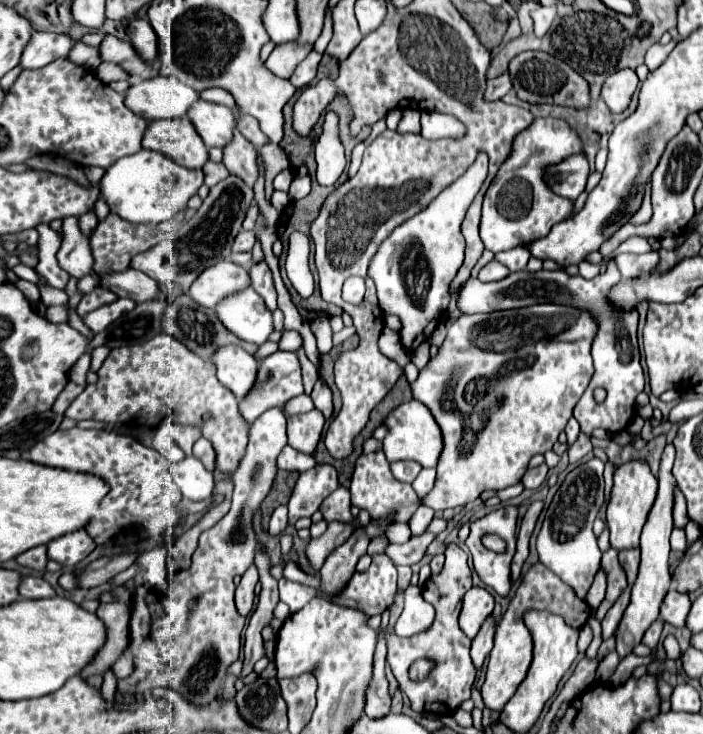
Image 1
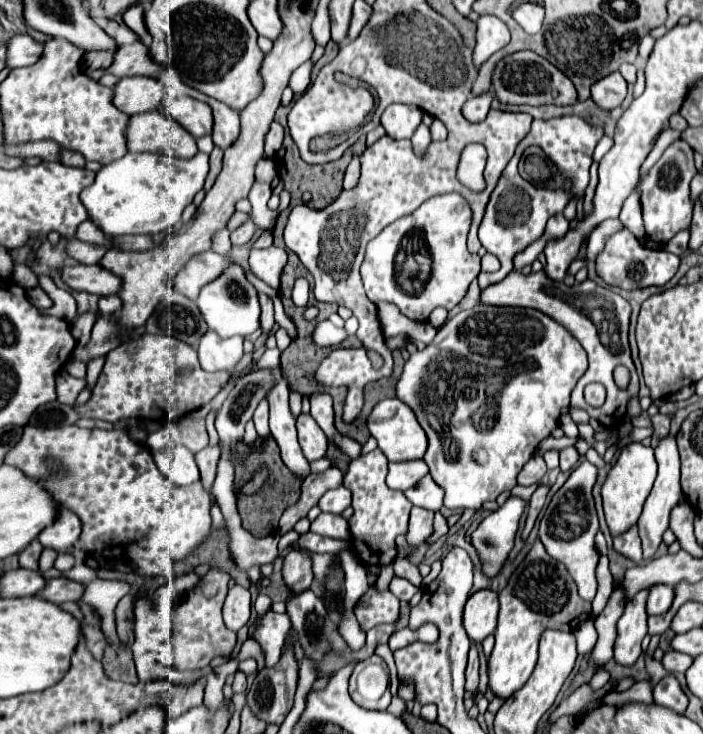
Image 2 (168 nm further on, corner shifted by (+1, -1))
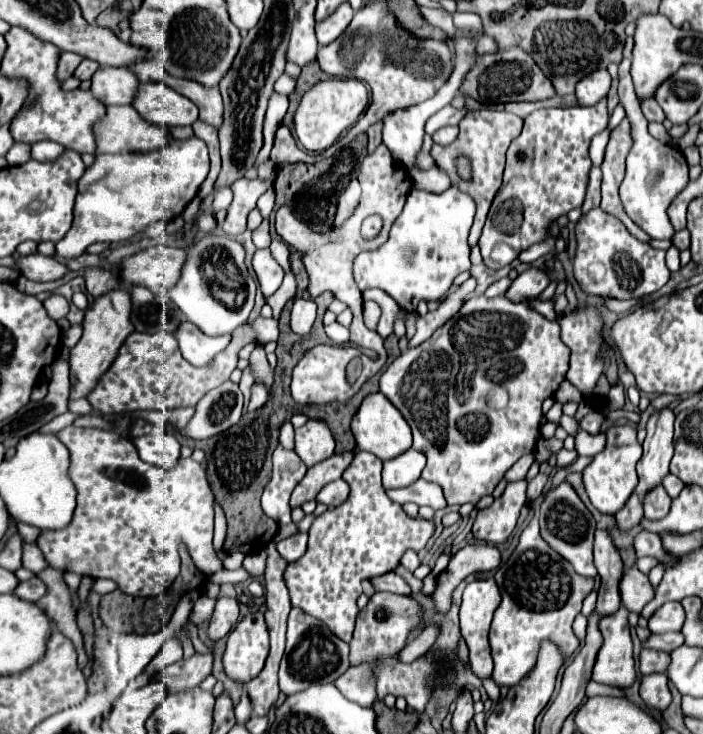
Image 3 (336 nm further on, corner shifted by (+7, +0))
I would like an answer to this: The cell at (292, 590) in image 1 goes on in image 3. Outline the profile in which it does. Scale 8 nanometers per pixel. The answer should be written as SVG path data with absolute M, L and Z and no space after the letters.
M291 609L287 625L287 649L279 667L279 689L285 695L307 689L315 683L333 683L349 667L349 645L335 637L323 621L303 613L301 609Z

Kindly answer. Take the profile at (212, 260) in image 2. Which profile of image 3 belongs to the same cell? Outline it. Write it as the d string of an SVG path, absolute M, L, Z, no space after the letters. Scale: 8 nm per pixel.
M153 245L121 259L117 265L123 269L123 281L157 293L161 287L171 287L177 283L185 257L185 249Z

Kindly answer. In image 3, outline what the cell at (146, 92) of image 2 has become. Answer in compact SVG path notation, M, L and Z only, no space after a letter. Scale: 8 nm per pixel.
M101 67L91 77L91 93L103 105L129 105L135 99L139 79L127 67Z

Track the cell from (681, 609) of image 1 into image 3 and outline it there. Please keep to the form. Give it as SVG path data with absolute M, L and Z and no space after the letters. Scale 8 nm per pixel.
M629 567L623 571L623 577L619 581L619 595L623 607L633 613L641 613L641 609L653 599L655 591L647 575L643 575L637 567Z

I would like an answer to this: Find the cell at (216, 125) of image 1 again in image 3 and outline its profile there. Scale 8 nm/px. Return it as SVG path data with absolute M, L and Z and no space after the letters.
M141 83L133 107L145 121L159 127L193 125L197 121L197 107L165 83Z

